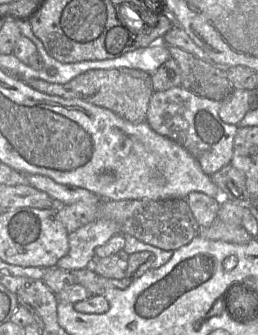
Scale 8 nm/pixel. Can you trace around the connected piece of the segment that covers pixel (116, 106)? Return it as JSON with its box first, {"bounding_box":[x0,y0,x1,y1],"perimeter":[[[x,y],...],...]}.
{"bounding_box":[24,68,153,123],"perimeter":[[[135,68],[90,70],[65,84],[49,83],[40,79],[30,79],[24,82],[33,89],[48,95],[56,95],[63,98],[79,98],[94,105],[107,108],[132,123],[146,121],[150,98],[153,94],[151,75]]]}

